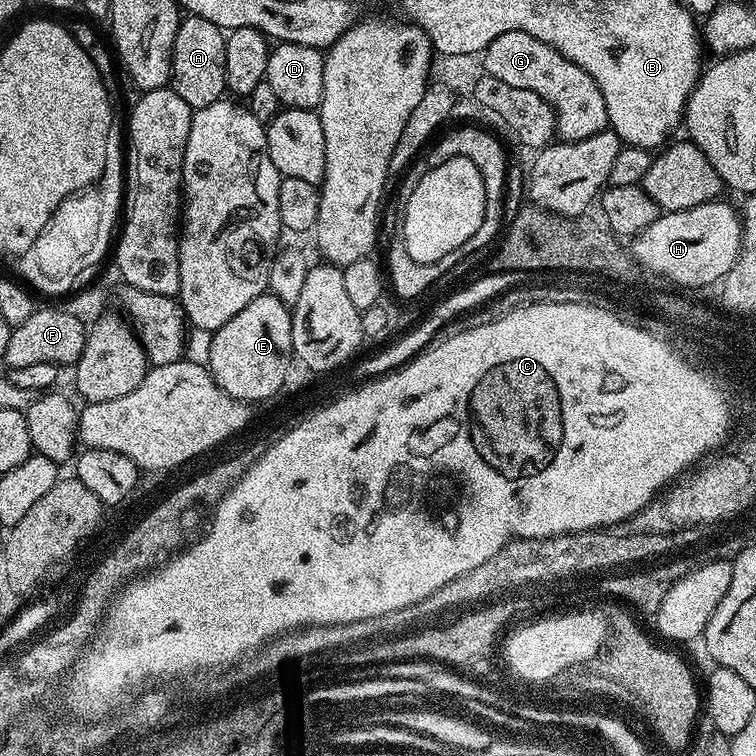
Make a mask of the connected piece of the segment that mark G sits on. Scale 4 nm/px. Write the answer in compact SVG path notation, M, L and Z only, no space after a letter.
M510 30L506 34L498 34L494 42L482 54L484 60L483 71L487 75L498 78L498 82L506 82L506 86L518 86L522 90L534 90L556 112L556 136L561 141L585 140L594 134L605 131L608 128L608 115L606 114L606 102L602 98L602 90L598 90L598 82L582 66L570 62L558 50L538 42L530 34L522 30Z

